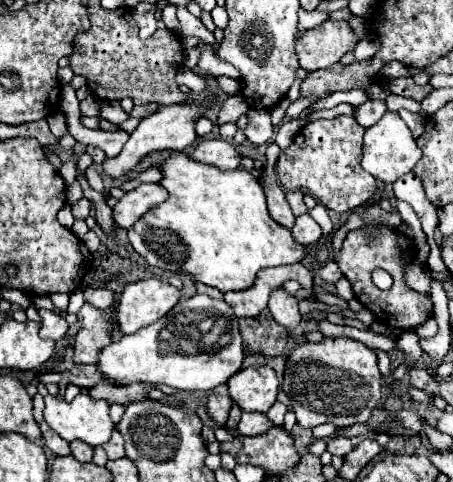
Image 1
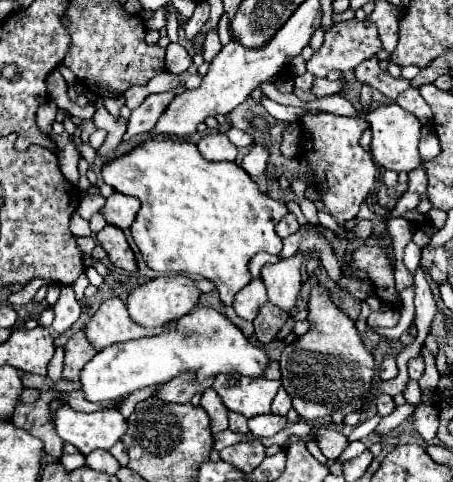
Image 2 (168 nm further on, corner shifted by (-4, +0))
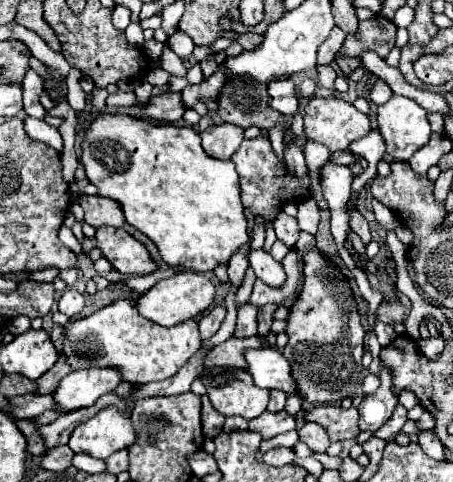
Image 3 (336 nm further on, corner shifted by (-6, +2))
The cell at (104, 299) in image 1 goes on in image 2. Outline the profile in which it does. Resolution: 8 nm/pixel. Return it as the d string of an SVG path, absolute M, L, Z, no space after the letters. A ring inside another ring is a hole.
M120 299L104 301L100 309L92 315L92 319L84 325L84 333L96 351L102 351L104 347L124 343L130 339L162 335L164 331L168 331L168 325L148 329L140 327L138 323L132 323L126 303L122 303Z

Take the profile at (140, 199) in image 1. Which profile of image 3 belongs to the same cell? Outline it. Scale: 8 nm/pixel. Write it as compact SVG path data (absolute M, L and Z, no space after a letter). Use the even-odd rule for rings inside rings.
M80 193L76 201L84 209L84 221L96 229L104 227L104 225L122 227L126 223L124 213L122 213L122 205L118 201L112 201L102 195L92 197L92 195L84 195L84 193Z

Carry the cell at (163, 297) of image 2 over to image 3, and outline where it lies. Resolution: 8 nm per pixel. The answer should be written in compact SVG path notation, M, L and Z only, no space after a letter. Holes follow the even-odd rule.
M180 271L168 279L158 281L150 291L140 295L140 299L136 301L136 309L142 317L170 327L170 325L178 325L178 321L186 321L186 319L196 317L198 313L206 311L212 305L214 291L216 291L214 283L210 279L206 279L202 273Z

